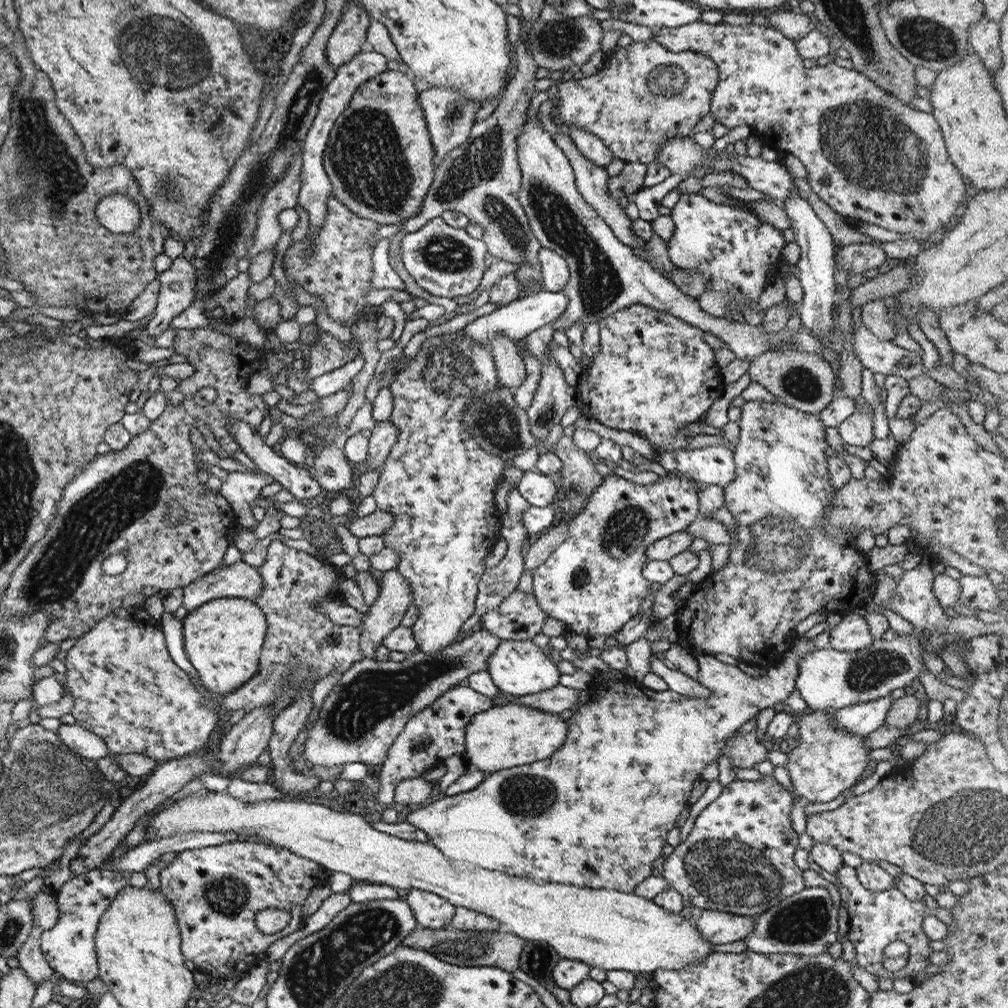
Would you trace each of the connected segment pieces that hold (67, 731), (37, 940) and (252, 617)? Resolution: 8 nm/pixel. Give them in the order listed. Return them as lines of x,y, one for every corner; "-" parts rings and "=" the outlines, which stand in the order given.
62,724
56,733
62,743
86,759
97,761
110,753
102,738
78,725
=
33,918
33,930
30,932
28,940
18,949
15,964
18,964
24,970
24,974
32,980
34,988
38,988
46,980
55,981
57,973
44,958
44,953
41,951
43,931
39,926
34,926
34,923
=
210,600
188,613
182,620
182,628
186,657
208,691
229,695
257,674
267,622
262,609
253,600

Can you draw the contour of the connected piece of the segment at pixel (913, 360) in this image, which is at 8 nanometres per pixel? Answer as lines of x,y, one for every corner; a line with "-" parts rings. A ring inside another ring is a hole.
546,91
532,94
526,108
526,120
520,126
520,133
516,138
516,153
522,172
518,201
541,248
548,248
560,254
568,263
570,271
570,278
562,288
562,293
569,299
566,311
558,319
542,325
525,338
528,352
541,363
548,361
547,346
553,340
552,334
556,330
565,331
574,324
586,328
618,310
640,304
680,318
683,322
702,329
702,332
708,331
718,335
740,360
751,361
760,356
760,353
772,350
772,345
775,348
790,347
814,354
820,354
824,347
828,347
832,351
838,350
840,354
851,344
852,351
860,359
863,368
869,368
879,379
885,375
920,376
923,373
924,365
920,353
894,345
892,341
876,338
863,324
856,326
854,332
850,332
852,336
846,336
846,332
836,327
832,330
830,338
820,338
808,332
802,325
797,329
785,327
770,334
759,325
729,322
724,317
712,317
703,312
698,301
686,296
674,282
670,282
660,271
654,269
646,259
638,257
630,246
620,242
592,206
583,200
578,193
568,157
540,123
538,108
548,99
-
844,337
850,337
850,340
844,340

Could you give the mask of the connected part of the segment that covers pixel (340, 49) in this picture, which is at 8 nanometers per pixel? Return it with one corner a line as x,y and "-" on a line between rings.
352,1
345,5
343,15
326,42
326,55
332,67
343,68
366,46
366,34
371,21
371,16
362,5

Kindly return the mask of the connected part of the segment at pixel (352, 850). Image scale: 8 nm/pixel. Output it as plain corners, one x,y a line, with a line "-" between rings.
195,792
160,810
149,819
145,831
152,835
152,840
190,832
242,833
246,841
250,837
250,840
286,847
291,853
313,860
323,868
350,875
357,883
382,883
395,889
418,889
437,894
454,906
482,912
498,923
506,924
508,932
520,936
526,942
538,940
552,946
561,958
579,960
604,971
628,970
635,974
652,974
662,968
684,970
690,964
696,966
714,952
712,947
715,944
703,938
694,920
688,921
680,913
672,913
658,906
653,900
638,896
634,892
587,889
570,884
534,881
495,870
474,869
455,864
431,842
400,839
374,829
362,815
335,811
300,798
262,800
256,804
246,804
238,798
232,798
228,792

